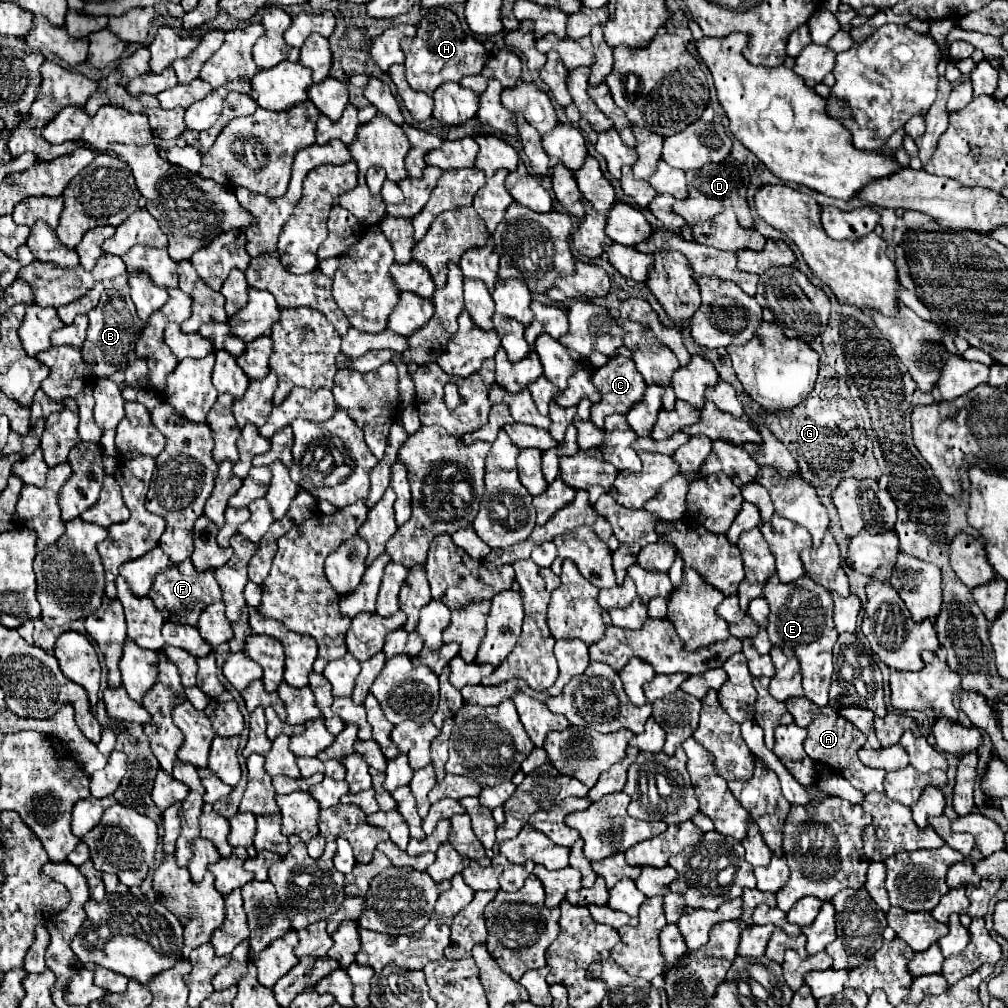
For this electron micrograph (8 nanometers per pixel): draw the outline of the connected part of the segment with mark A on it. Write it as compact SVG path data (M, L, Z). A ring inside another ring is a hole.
M788 697L784 703L786 703L788 711L792 713L794 723L800 725L800 727L804 727L808 731L808 737L804 741L804 751L808 753L810 759L814 759L818 763L824 763L824 765L828 765L832 769L838 769L836 773L844 775L862 793L870 793L870 791L884 793L882 781L884 781L886 773L884 771L874 771L874 769L870 769L870 767L866 767L866 765L860 763L856 751L860 747L864 747L866 737L852 723L848 723L840 715L836 715L834 709L810 703L810 699L806 699L806 697Z

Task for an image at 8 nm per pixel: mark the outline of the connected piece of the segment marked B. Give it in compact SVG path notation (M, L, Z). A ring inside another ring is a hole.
M104 289L102 299L98 307L94 307L90 313L90 325L88 325L88 337L82 345L82 359L88 363L94 371L94 375L100 377L112 377L116 371L124 371L128 365L128 355L134 353L136 341L142 335L142 321L136 313L136 307L128 295L122 295L116 289Z

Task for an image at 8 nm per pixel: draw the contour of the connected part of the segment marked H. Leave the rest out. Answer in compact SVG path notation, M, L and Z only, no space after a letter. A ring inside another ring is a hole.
M446 7L430 9L418 25L416 37L404 39L402 49L406 53L406 79L414 91L422 93L434 93L446 81L460 81L462 77L480 73L490 57L484 45L464 31L460 19Z

